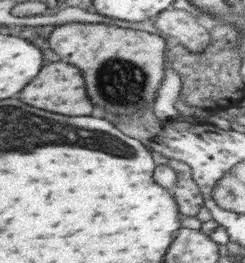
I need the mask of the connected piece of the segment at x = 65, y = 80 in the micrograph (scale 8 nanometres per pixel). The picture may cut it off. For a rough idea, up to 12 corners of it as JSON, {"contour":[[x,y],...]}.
{"contour":[[55,62],[19,94],[25,104],[65,114],[89,116],[77,66]]}

